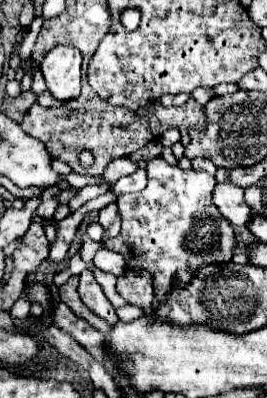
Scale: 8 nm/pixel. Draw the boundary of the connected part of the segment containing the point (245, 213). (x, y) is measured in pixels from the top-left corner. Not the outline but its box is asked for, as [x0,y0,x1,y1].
[213,184,251,228]

